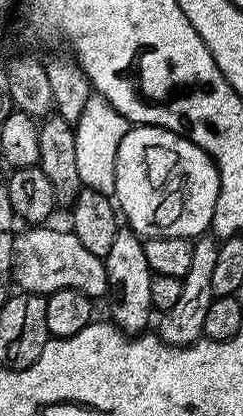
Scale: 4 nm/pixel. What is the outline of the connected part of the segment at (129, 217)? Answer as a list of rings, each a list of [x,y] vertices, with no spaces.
[[[130,126],[119,145],[119,157],[115,165],[116,206],[130,228],[145,239],[155,237],[183,237],[193,239],[210,230],[215,213],[215,201],[219,197],[219,173],[213,164],[212,157],[199,145],[183,135],[165,127]]]

